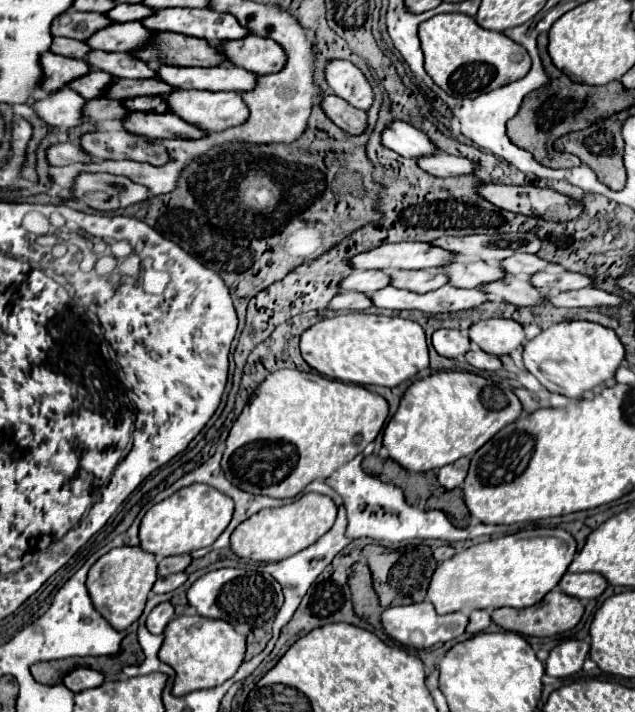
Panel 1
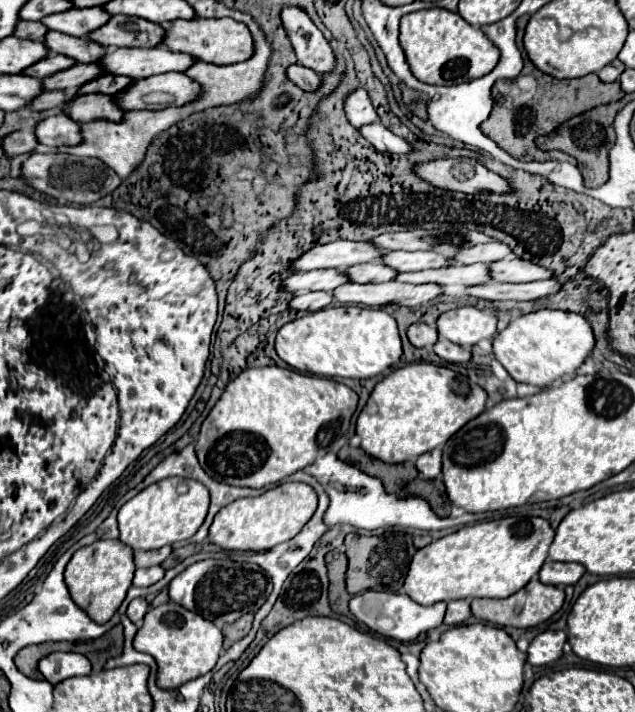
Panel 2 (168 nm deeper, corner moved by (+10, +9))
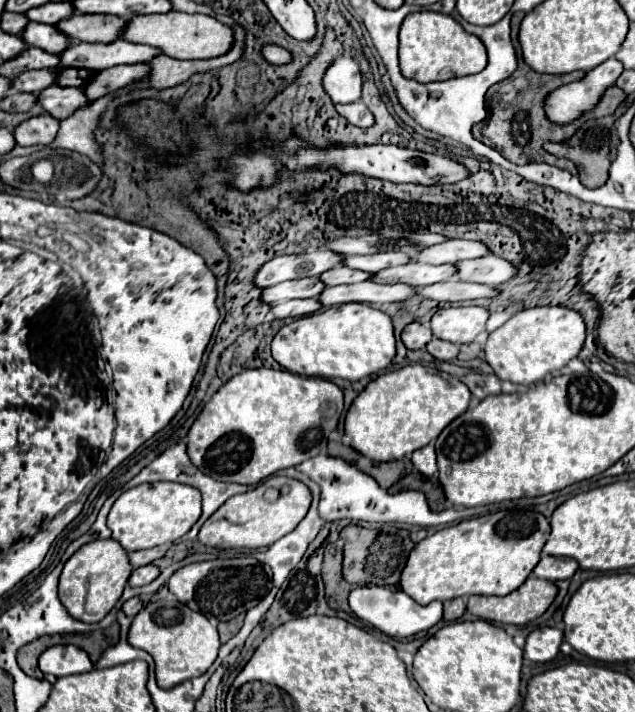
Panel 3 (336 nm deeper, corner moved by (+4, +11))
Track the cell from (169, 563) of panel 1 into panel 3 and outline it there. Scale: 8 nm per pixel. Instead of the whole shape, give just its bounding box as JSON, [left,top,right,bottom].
[128,545,168,567]

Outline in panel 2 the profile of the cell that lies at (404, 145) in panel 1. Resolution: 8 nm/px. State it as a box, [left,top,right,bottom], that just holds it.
[344,87,380,127]

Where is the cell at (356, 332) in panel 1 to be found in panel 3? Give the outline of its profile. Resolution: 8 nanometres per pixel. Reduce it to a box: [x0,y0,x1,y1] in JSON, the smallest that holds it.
[272,303,396,381]

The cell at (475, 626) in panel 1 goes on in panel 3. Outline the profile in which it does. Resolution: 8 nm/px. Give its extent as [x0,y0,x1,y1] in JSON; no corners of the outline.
[444,599,466,621]

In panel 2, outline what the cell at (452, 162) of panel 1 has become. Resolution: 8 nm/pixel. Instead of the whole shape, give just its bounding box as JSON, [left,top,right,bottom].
[358,123,412,153]

